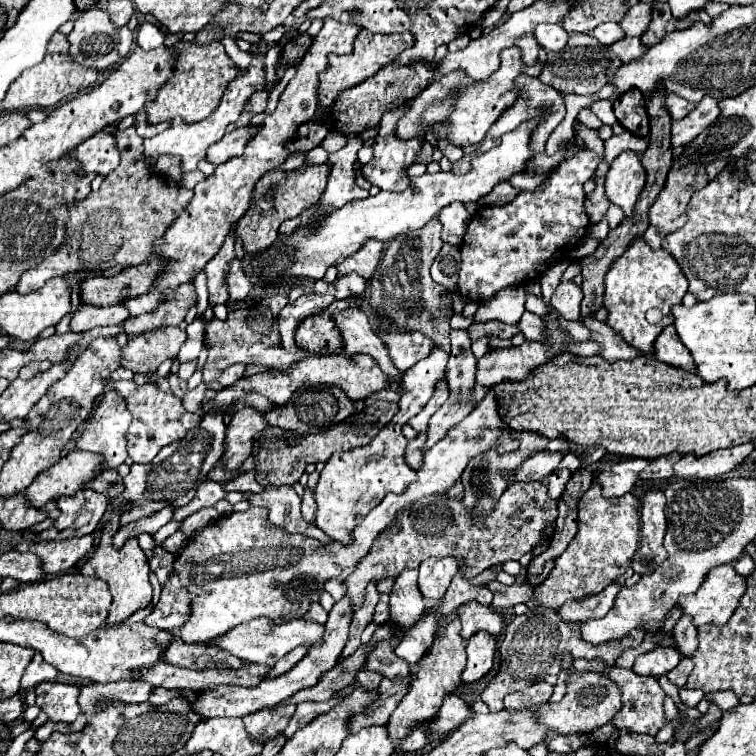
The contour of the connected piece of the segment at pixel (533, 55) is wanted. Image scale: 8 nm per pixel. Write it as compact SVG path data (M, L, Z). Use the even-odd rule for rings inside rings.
M531 35L521 37L521 41L517 41L515 45L521 49L521 55L523 55L523 59L525 59L525 65L527 65L527 67L537 65L537 53L539 53L539 45L537 45L537 41L535 41Z

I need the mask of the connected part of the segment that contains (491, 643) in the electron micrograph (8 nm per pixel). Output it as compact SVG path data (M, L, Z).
M475 633L467 639L467 665L461 673L463 683L479 681L493 669L495 663L495 637L489 633Z

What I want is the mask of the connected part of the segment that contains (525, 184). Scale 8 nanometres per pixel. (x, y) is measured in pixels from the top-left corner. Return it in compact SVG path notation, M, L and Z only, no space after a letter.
M548 174L545 175L537 175L537 177L531 177L531 175L513 175L513 179L509 179L509 183L511 183L511 187L515 187L515 189L535 189L539 183L543 183L545 179L548 177Z

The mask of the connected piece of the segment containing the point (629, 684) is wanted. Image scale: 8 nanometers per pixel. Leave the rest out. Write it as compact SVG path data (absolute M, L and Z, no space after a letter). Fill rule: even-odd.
M615 667L609 671L609 679L613 679L613 683L617 683L621 695L623 695L621 697L623 707L615 719L617 729L627 729L631 733L657 735L657 731L663 725L667 725L667 717L665 717L665 709L663 709L663 695L665 693L655 677L643 677L643 675L637 675L633 669Z

